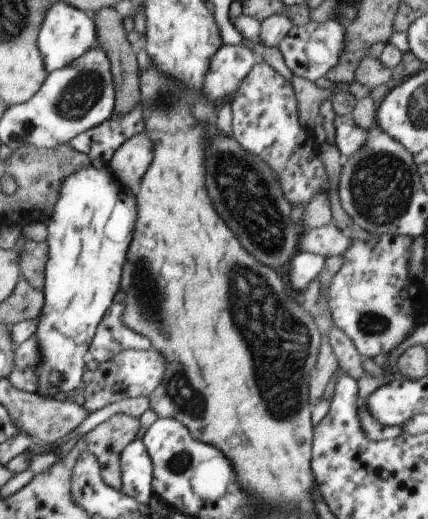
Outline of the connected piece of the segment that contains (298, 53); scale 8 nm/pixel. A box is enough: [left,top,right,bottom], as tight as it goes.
[278,18,346,83]

